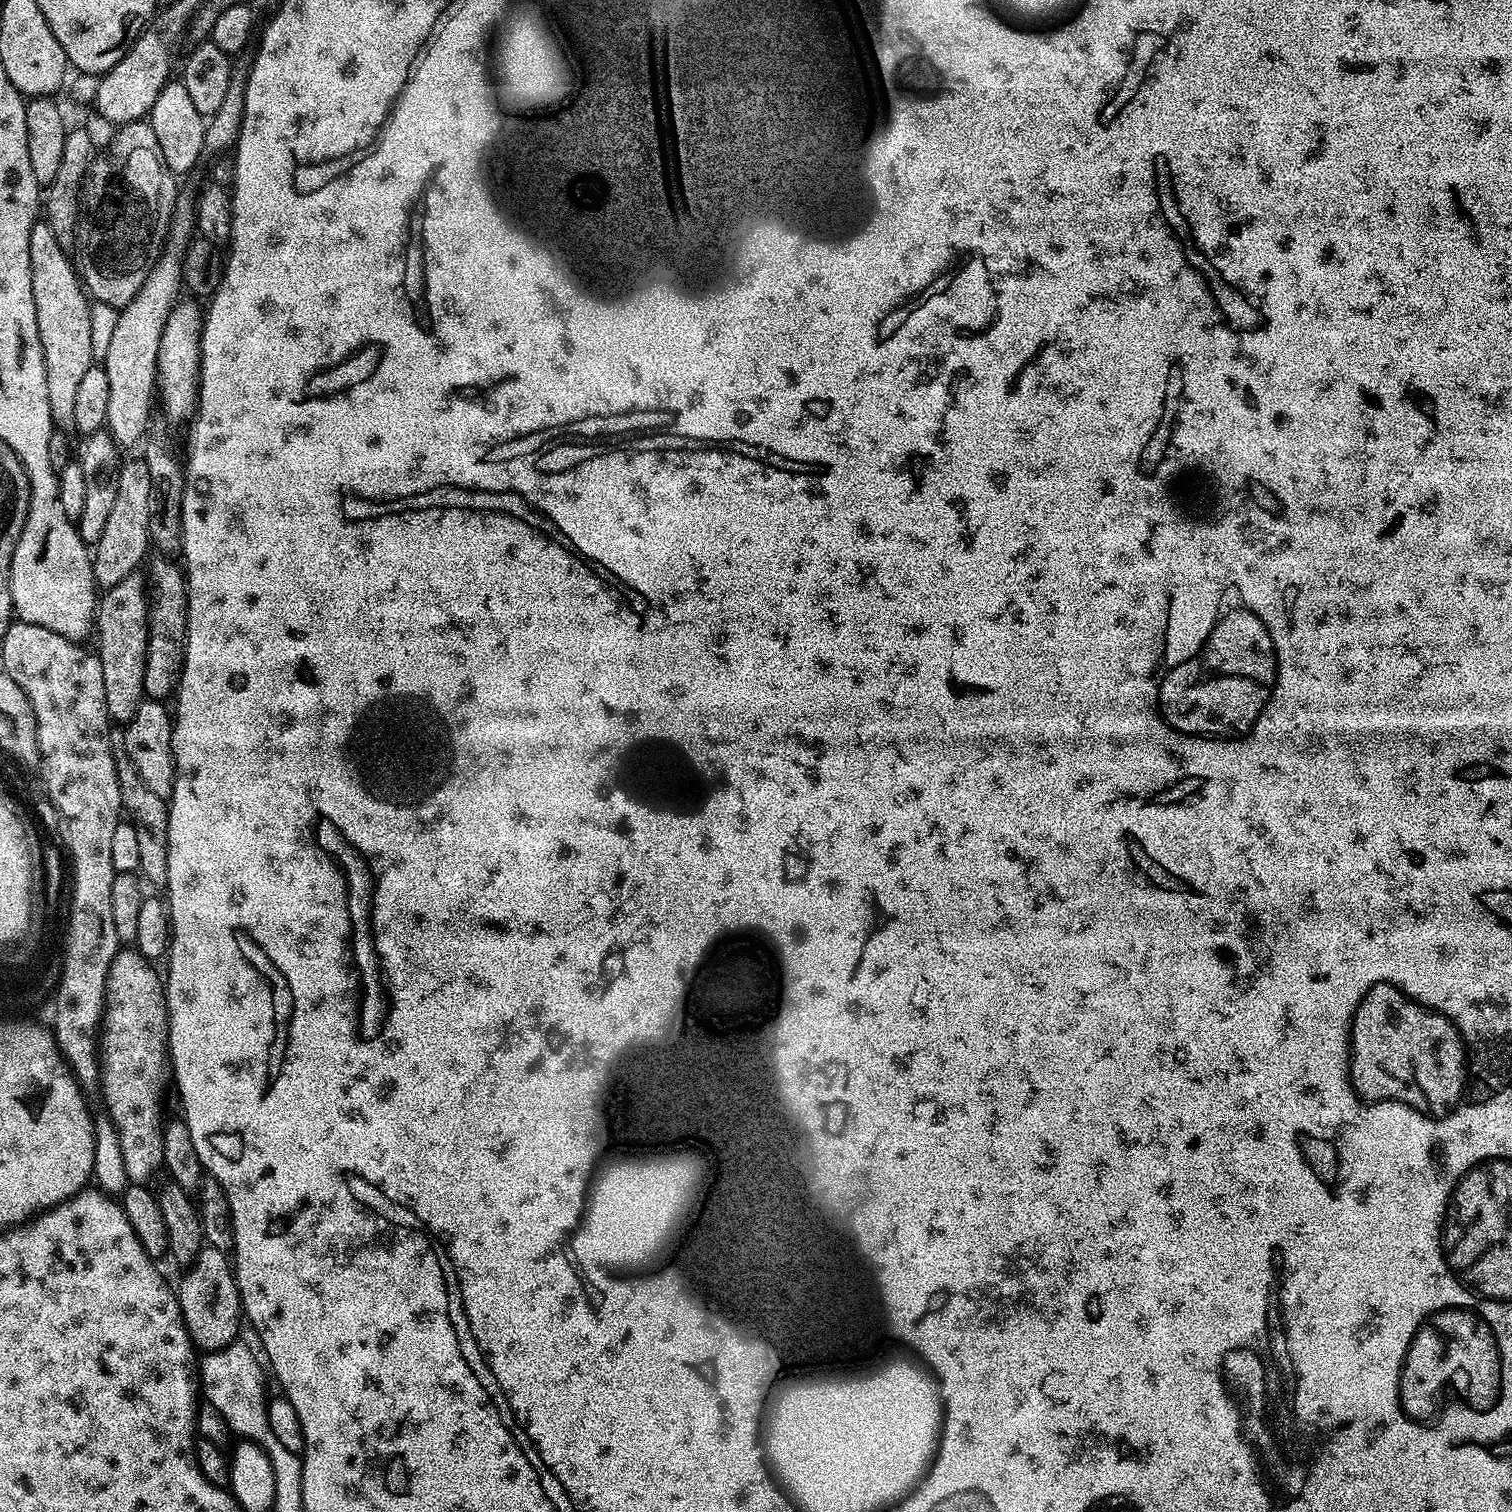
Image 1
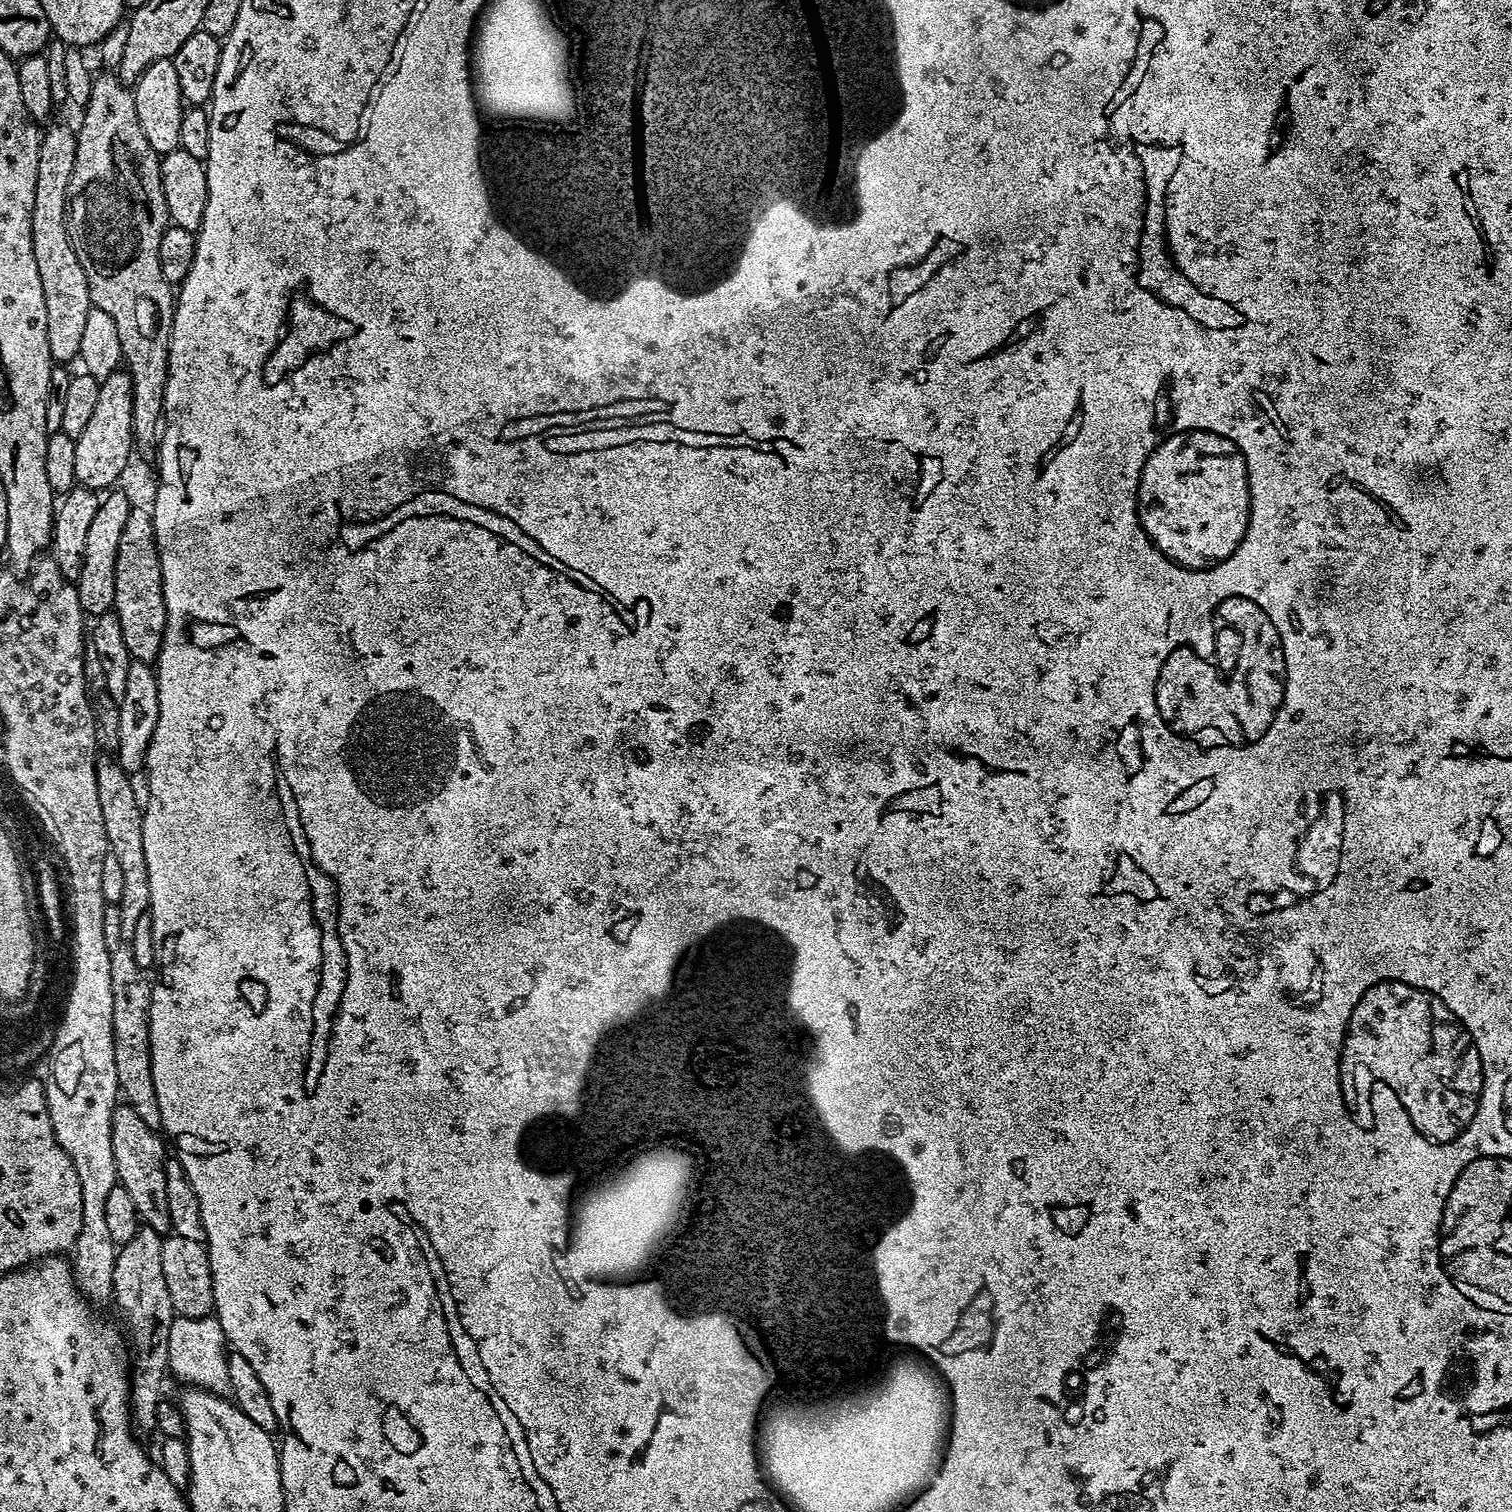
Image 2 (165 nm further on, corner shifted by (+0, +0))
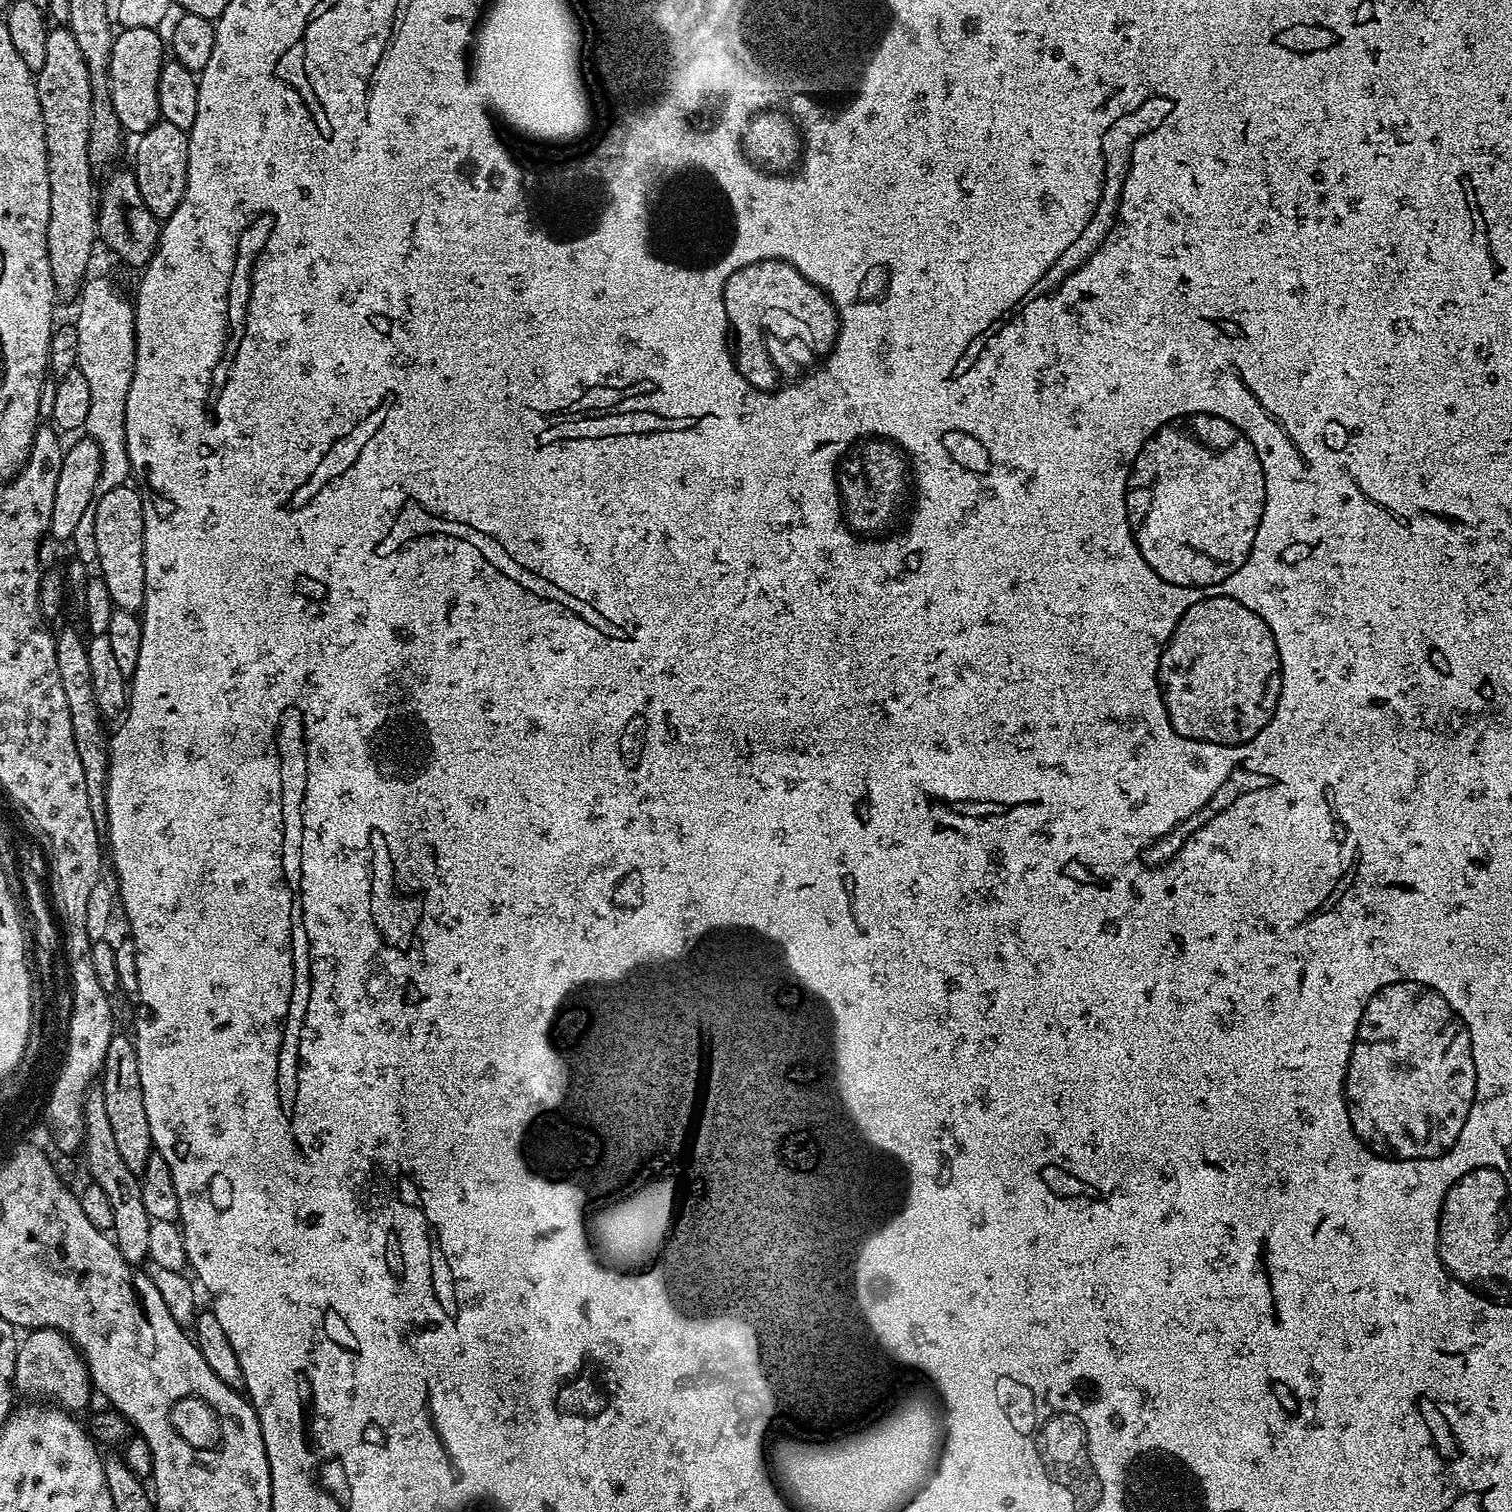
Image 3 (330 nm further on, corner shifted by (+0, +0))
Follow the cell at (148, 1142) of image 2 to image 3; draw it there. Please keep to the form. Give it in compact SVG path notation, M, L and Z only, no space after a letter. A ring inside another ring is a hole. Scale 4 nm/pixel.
M114 1034L104 1059L104 1071L101 1073L100 1087L103 1090L103 1101L106 1105L106 1116L113 1128L114 1142L117 1151L121 1152L130 1171L143 1173L145 1164L152 1155L152 1135L150 1122L146 1115L145 1095L142 1094L141 1074L138 1071L136 1045L128 1035Z

